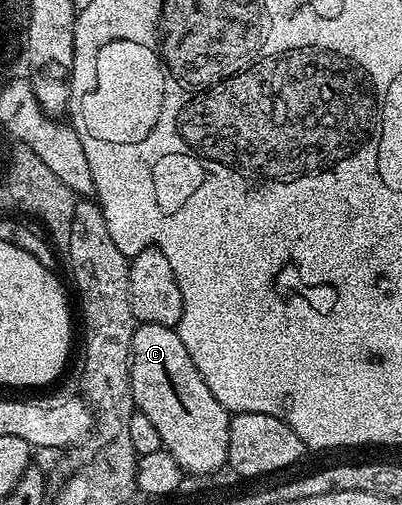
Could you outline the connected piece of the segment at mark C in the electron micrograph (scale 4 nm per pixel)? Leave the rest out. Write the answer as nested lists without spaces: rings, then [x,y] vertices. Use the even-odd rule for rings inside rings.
[[[140,323],[129,345],[129,379],[134,407],[157,429],[161,444],[189,474],[213,474],[229,460],[229,411],[211,396],[176,329]]]

